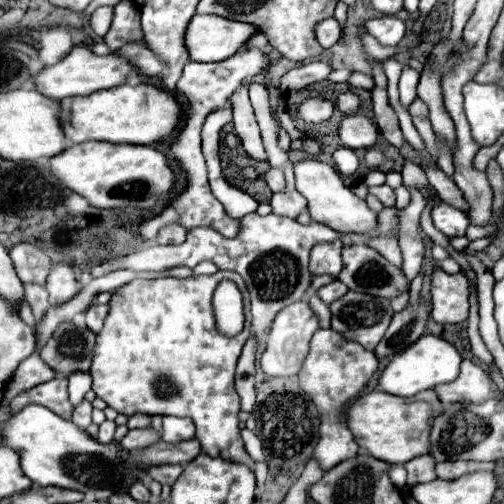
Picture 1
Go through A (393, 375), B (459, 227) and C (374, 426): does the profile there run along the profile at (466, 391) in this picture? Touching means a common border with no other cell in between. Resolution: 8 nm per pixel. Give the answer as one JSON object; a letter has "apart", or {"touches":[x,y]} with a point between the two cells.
{"A":{"touches":[453,379]},"B":"apart","C":{"touches":[438,398]}}

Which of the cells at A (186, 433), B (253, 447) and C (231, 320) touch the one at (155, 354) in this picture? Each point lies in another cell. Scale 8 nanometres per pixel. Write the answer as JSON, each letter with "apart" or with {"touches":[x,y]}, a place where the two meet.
{"A":{"touches":[183,417]},"B":{"touches":[244,444]},"C":{"touches":[242,308]}}

